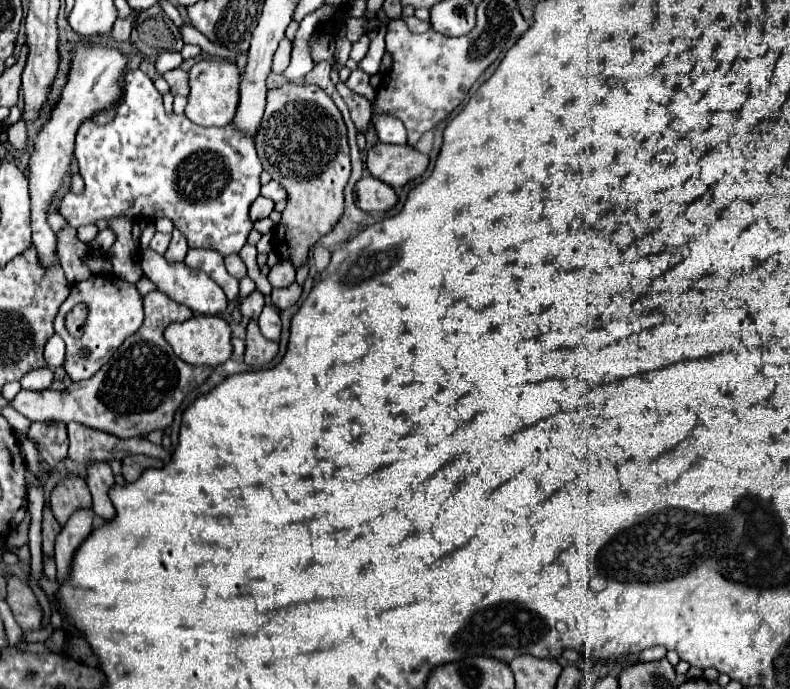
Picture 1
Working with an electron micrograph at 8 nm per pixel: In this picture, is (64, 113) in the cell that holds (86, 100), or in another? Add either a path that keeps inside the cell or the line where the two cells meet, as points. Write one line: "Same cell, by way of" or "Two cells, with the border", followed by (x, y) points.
Same cell, by way of (76, 108)

